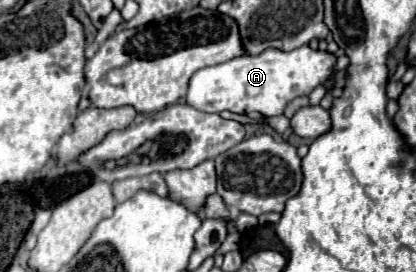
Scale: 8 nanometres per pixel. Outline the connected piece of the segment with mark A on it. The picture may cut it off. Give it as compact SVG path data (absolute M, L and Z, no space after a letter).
M310 45L292 51L266 49L260 55L240 55L232 61L204 67L192 75L188 85L188 105L204 113L250 113L258 111L264 117L282 115L286 105L302 95L310 95L318 85L332 89L336 83L336 55L330 51L312 49Z

